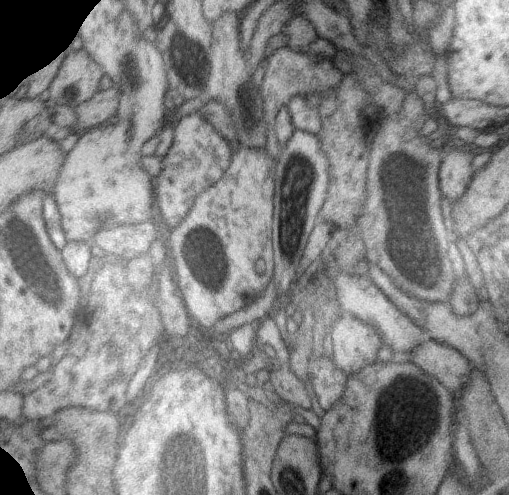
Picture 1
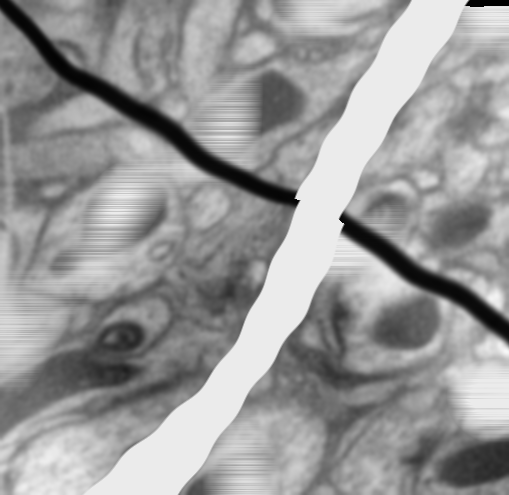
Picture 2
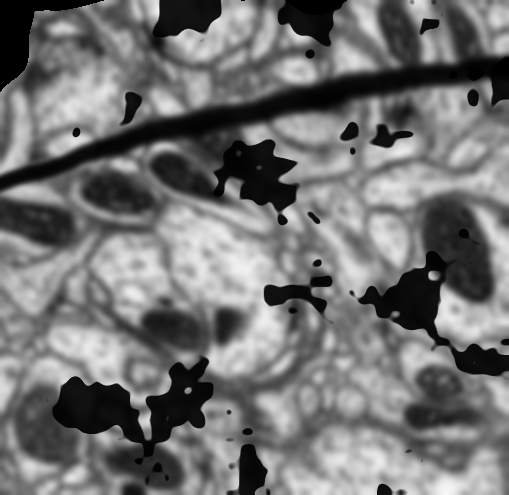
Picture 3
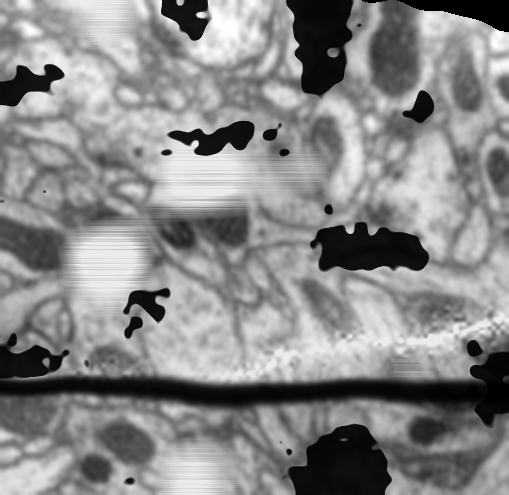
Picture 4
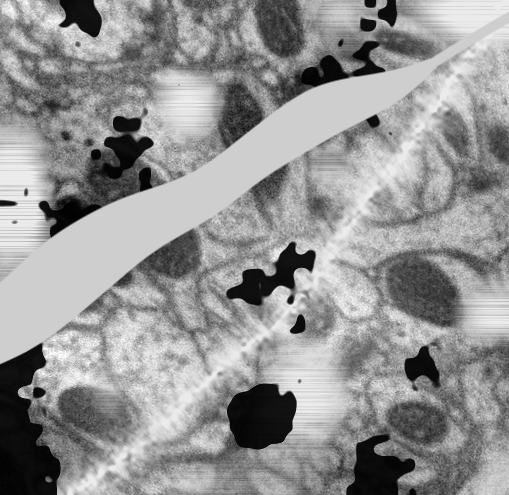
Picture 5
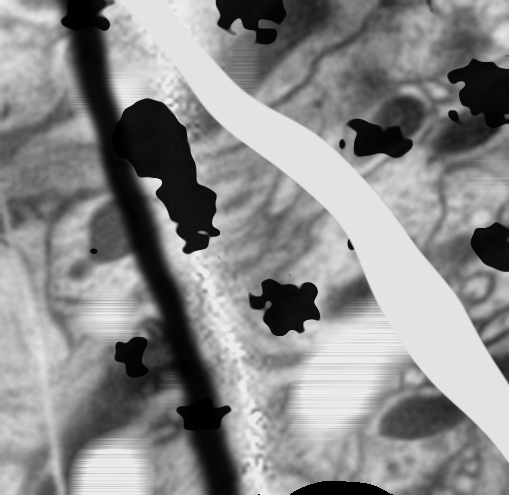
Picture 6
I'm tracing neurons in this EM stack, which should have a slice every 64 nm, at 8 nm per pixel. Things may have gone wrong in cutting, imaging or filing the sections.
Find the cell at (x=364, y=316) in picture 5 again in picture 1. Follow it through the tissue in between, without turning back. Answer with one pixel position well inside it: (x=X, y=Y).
(x=355, y=344)

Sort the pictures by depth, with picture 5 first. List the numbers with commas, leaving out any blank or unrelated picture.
5, 4, 3, 6, 2, 1

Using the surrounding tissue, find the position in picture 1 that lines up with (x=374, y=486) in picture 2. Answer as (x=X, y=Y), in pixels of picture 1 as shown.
(x=83, y=376)

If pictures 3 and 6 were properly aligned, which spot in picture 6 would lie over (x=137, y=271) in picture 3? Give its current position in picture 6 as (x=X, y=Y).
(x=470, y=201)

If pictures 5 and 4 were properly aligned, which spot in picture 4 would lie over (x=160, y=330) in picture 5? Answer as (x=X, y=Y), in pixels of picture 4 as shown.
(x=205, y=301)

